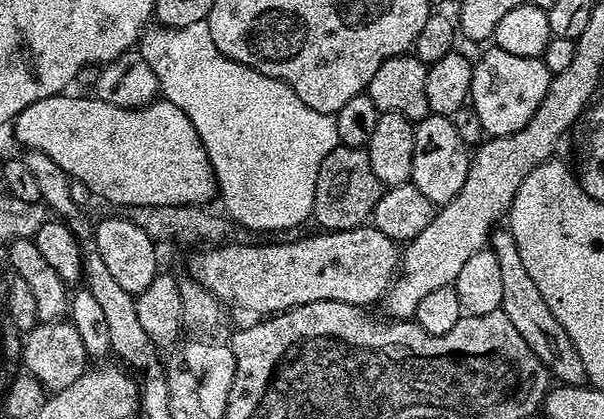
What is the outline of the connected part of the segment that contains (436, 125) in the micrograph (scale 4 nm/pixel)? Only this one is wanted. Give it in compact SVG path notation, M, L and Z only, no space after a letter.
M427 114L414 128L416 148L412 156L412 176L410 181L428 200L441 204L452 200L460 188L464 188L464 180L468 176L471 151L460 140L460 132L456 132L453 121L444 114Z

